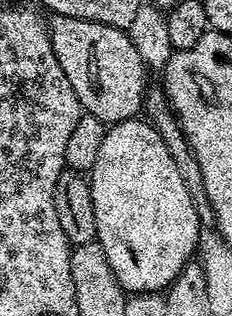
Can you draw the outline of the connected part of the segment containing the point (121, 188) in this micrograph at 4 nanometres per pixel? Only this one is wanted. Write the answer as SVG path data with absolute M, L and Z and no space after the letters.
M148 120L140 121L117 122L105 129L98 160L90 172L94 220L98 220L96 241L106 252L118 284L132 296L167 291L182 268L193 261L200 236L198 214L168 147Z

